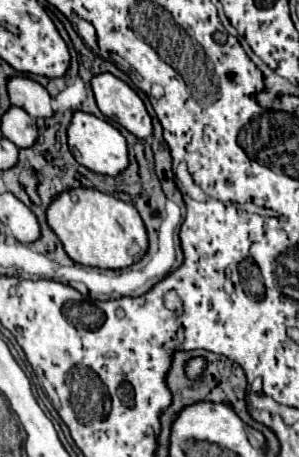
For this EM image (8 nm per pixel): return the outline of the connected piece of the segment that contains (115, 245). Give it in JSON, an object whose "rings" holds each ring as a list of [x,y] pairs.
{"rings":[[[72,188],[54,198],[54,204],[46,208],[46,222],[60,238],[66,254],[84,266],[96,268],[126,268],[148,248],[146,228],[138,210],[130,202],[122,202],[112,194],[94,188]]]}

